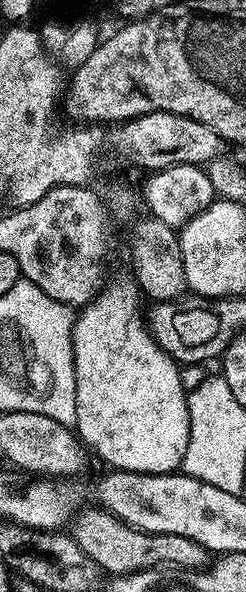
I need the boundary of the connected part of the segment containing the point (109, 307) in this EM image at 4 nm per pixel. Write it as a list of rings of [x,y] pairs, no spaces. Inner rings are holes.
[[[106,286],[104,290],[97,295],[92,302],[83,307],[83,310],[74,318],[73,321],[73,364],[75,365],[75,424],[76,434],[79,436],[82,444],[90,452],[93,451],[105,463],[110,463],[110,468],[119,471],[138,471],[144,475],[167,475],[176,472],[182,466],[184,453],[187,450],[188,441],[188,401],[187,392],[181,383],[181,372],[178,364],[166,353],[152,335],[147,330],[146,322],[137,313],[137,299],[134,288],[129,287],[110,287]]]

